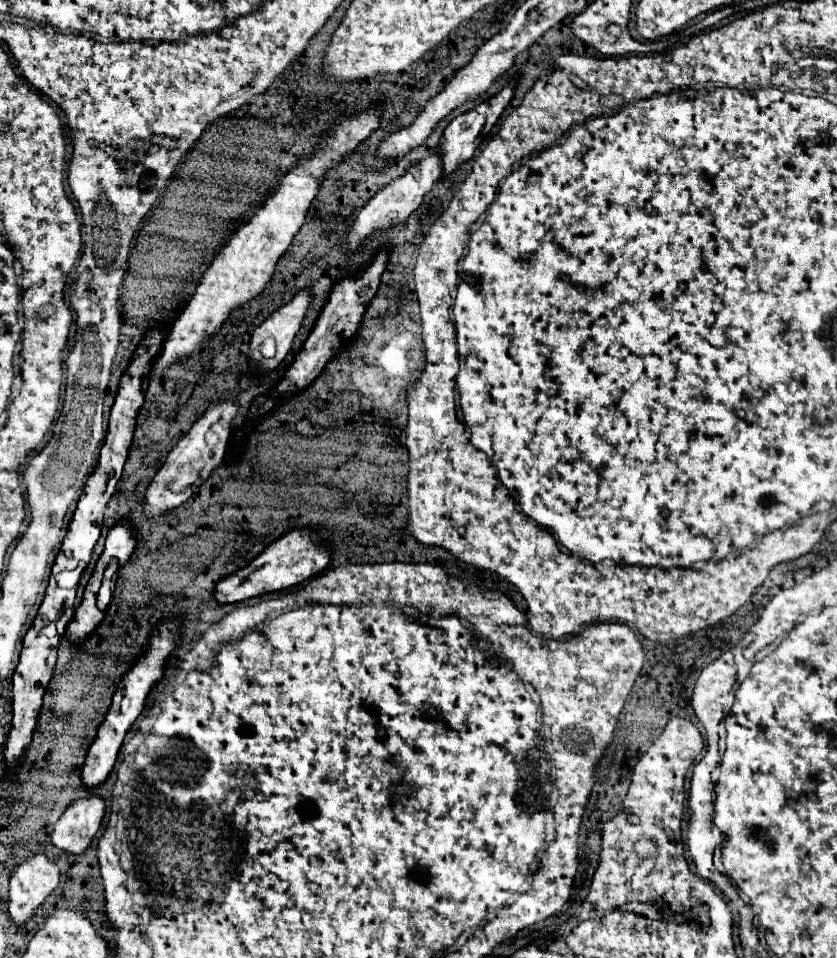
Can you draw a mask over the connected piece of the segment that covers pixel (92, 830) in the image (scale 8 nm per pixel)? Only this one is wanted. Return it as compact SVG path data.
M91 795L81 801L73 801L55 823L51 843L71 855L83 855L95 839L105 815L105 803L101 797Z

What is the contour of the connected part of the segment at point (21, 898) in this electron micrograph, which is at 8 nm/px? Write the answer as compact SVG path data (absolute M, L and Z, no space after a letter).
M31 855L13 869L9 889L9 917L17 927L25 927L37 907L57 889L59 867L45 855Z

